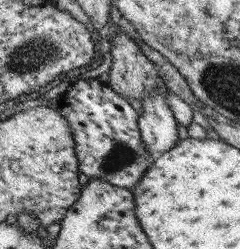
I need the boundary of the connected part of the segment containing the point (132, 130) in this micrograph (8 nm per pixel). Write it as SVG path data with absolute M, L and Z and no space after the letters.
M98 78L81 79L70 83L61 97L57 98L53 109L59 110L68 120L76 141L75 154L79 160L79 170L89 179L101 179L119 188L129 189L132 185L136 185L143 172L149 169L149 152L145 148L145 142L141 140L137 111L123 96L119 96L111 89L108 83L101 82Z

